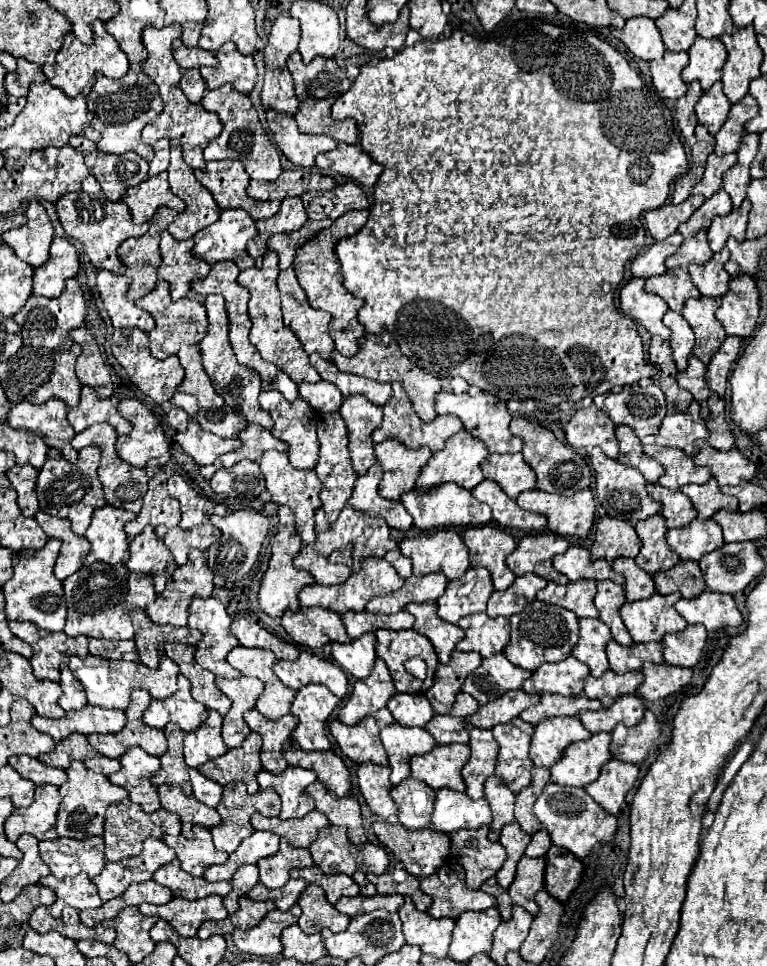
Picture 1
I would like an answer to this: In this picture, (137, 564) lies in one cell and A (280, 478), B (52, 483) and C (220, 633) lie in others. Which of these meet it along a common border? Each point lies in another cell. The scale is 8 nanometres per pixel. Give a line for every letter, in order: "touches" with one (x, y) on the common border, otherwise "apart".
A: apart
B: apart
C: apart

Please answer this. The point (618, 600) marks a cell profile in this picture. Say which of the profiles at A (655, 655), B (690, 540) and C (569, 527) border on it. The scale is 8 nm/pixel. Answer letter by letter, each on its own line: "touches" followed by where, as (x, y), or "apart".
A: touches (622, 644)
B: apart
C: apart

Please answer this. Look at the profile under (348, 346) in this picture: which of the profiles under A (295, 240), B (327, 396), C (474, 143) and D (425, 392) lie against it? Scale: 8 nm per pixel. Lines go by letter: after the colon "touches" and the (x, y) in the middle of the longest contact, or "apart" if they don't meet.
A: touches (309, 239)
B: apart
C: touches (342, 276)
D: touches (354, 354)

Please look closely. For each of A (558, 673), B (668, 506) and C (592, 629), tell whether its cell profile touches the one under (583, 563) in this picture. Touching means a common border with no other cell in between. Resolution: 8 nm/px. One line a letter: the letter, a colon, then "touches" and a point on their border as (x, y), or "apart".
A: apart
B: apart
C: apart

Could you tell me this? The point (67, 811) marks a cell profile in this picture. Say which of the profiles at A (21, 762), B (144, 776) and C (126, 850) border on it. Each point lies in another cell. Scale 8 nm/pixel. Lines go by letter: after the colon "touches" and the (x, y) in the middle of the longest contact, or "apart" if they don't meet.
A: touches (66, 780)
B: touches (119, 786)
C: touches (107, 809)

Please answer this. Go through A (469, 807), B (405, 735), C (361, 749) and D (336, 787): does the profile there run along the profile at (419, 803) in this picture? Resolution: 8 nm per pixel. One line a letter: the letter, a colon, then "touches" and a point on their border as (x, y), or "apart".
A: touches (433, 807)
B: touches (402, 780)
C: apart
D: apart

